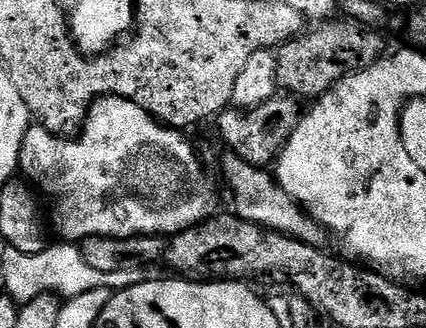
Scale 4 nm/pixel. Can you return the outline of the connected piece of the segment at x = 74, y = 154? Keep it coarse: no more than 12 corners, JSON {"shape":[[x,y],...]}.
{"shape":[[108,94],[19,170],[83,238],[172,236],[219,210],[182,131]]}

